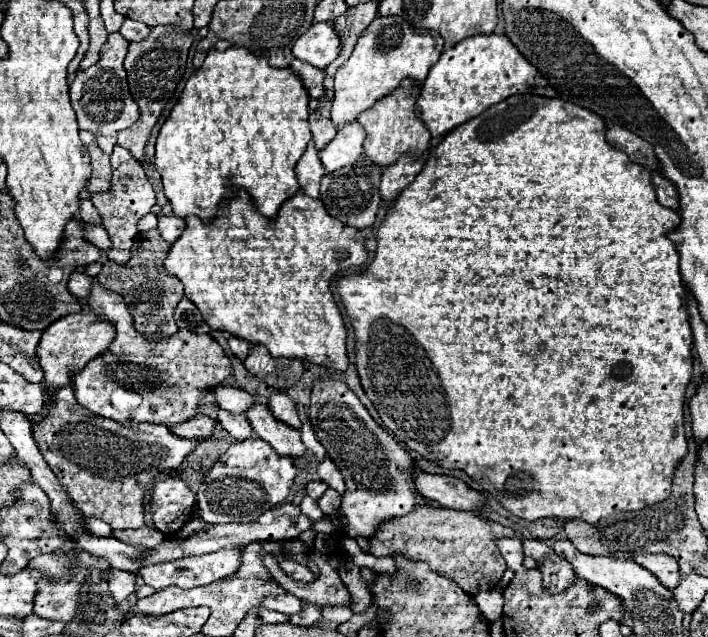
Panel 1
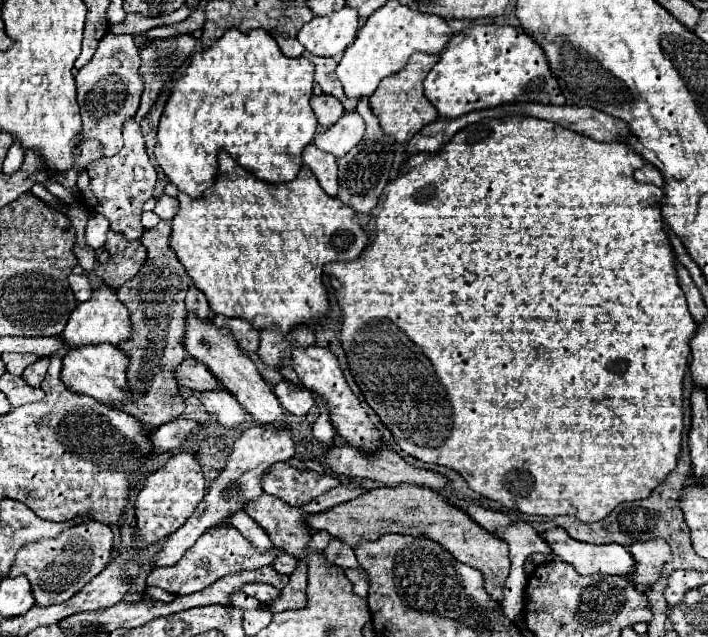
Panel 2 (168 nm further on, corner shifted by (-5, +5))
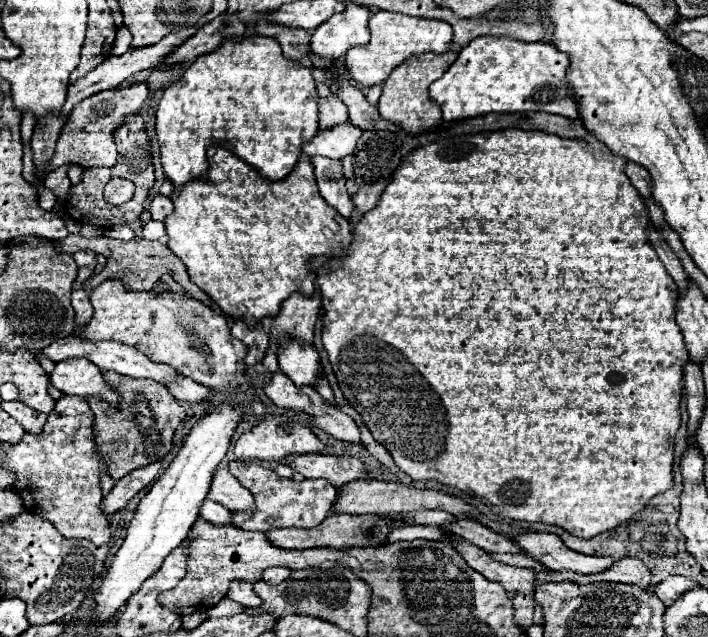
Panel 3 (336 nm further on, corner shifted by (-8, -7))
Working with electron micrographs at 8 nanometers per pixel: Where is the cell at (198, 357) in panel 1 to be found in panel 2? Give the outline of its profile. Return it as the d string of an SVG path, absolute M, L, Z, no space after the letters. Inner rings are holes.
M97 344L97 346L85 346L85 348L69 348L63 356L63 368L61 368L61 380L77 394L93 396L95 400L107 404L113 400L129 400L129 390L125 388L127 378L127 360L125 354L119 352L119 348L111 344Z

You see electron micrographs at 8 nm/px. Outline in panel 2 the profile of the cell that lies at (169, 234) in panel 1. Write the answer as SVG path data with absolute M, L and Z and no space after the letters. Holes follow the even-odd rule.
M159 194L153 212L155 212L157 216L161 216L163 220L171 220L173 214L177 212L177 200L171 198L171 196L167 196L167 194Z

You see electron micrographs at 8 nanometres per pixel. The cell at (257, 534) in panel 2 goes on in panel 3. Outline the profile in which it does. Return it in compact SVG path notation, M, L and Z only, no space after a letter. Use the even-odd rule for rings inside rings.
M206 498L202 508L200 508L200 516L204 520L212 522L212 524L232 524L232 516L234 514L228 508L224 508L224 506L220 506L220 504L216 504L216 502Z

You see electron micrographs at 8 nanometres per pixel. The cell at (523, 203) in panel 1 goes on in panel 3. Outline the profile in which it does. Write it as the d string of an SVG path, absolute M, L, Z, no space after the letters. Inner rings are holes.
M510 128L490 132L490 134L472 134L472 136L454 136L444 138L440 142L430 142L418 150L414 150L404 164L398 168L398 172L392 178L392 184L382 192L380 202L374 210L366 212L362 220L354 228L354 240L350 246L350 252L342 260L328 260L320 266L316 276L316 284L324 296L324 332L322 342L330 356L330 364L334 368L334 374L338 378L338 384L348 398L348 402L354 406L354 410L364 418L368 430L372 436L384 444L384 448L392 454L396 466L404 470L412 480L438 480L444 486L454 486L462 492L476 494L484 498L484 502L490 506L494 514L500 514L504 518L512 520L526 520L526 522L544 522L564 528L566 532L582 538L592 538L600 532L612 530L618 524L632 518L636 512L640 512L650 498L656 494L672 488L672 462L674 462L674 438L680 428L680 398L682 398L682 378L684 378L684 364L690 360L688 350L682 340L682 332L674 320L676 316L676 300L678 300L678 288L674 280L668 276L664 264L658 260L656 250L652 248L648 240L648 212L646 206L636 192L636 188L630 184L624 168L628 160L622 156L614 156L604 144L600 144L594 136L588 140L566 140L560 136L552 136L546 132L526 132L520 128Z

